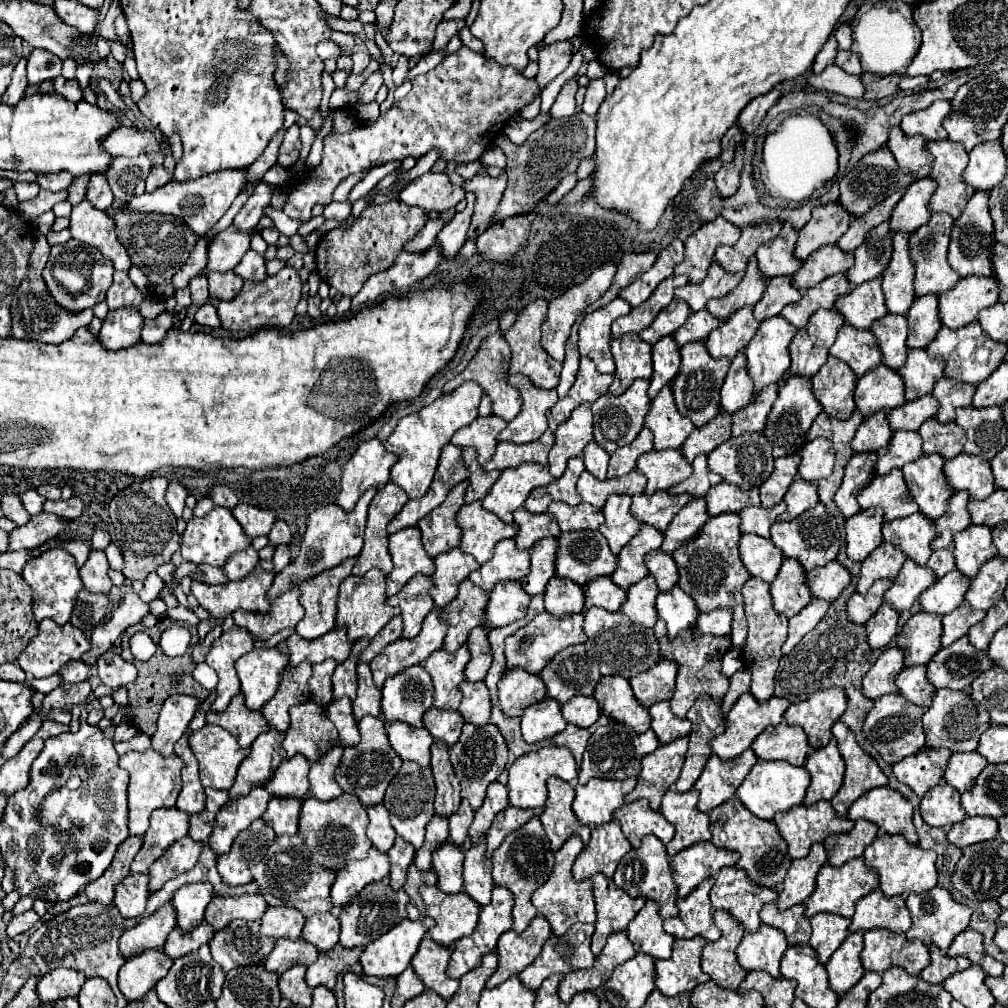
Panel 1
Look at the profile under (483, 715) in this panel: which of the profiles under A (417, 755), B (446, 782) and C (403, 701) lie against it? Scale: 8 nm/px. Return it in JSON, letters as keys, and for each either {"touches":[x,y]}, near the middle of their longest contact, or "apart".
{"A":"apart","B":"apart","C":"apart"}

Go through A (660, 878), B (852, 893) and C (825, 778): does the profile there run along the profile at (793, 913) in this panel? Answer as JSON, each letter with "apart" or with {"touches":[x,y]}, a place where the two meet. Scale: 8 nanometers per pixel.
{"A":"apart","B":{"touches":[805,911]},"C":"apart"}

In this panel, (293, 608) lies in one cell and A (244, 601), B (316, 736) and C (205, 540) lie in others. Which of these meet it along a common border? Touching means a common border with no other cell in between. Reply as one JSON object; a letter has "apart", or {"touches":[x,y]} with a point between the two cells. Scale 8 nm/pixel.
{"A":{"touches":[268,610]},"B":"apart","C":"apart"}

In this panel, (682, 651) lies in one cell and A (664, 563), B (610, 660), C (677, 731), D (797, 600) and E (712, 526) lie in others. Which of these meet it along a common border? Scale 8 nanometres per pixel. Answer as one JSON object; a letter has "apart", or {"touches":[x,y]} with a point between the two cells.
{"A":"apart","B":{"touches":[657,641]},"C":{"touches":[673,711]},"D":"apart","E":{"touches":[731,640]}}

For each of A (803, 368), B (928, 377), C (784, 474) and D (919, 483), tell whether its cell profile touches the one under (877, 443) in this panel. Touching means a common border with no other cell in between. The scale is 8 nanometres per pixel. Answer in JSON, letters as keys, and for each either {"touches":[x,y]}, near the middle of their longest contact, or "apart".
{"A":"apart","B":"apart","C":"apart","D":"apart"}

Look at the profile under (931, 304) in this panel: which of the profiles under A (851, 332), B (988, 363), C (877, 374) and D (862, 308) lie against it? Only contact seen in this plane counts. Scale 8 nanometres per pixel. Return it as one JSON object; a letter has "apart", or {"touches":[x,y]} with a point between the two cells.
{"A":"apart","B":{"touches":[933,338]},"C":"apart","D":"apart"}

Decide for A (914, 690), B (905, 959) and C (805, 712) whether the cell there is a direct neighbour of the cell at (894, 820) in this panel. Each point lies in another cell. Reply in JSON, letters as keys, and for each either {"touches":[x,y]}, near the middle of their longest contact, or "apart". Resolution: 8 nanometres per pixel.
{"A":"apart","B":"apart","C":"apart"}

